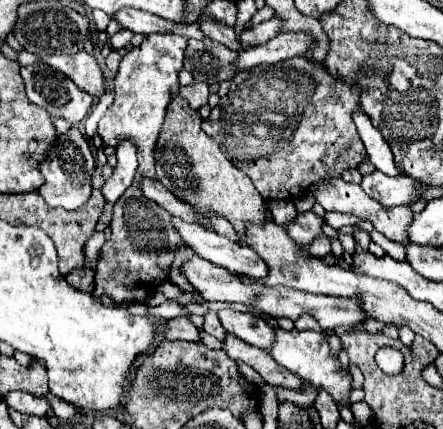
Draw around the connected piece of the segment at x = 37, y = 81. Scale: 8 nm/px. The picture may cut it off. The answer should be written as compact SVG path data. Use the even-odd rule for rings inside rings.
M46 63L22 67L22 79L28 99L46 109L52 117L62 117L78 125L92 107L94 99L88 93L80 91L72 79Z

